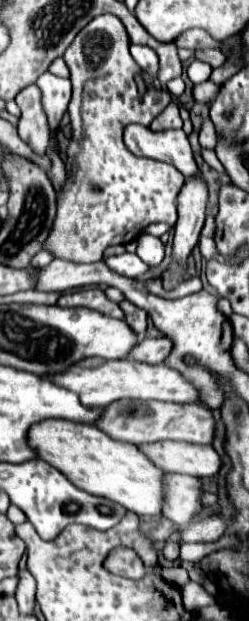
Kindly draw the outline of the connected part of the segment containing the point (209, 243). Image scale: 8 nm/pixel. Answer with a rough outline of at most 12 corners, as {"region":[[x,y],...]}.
{"region":[[200,237],[198,247],[204,259],[220,259],[216,243]]}

